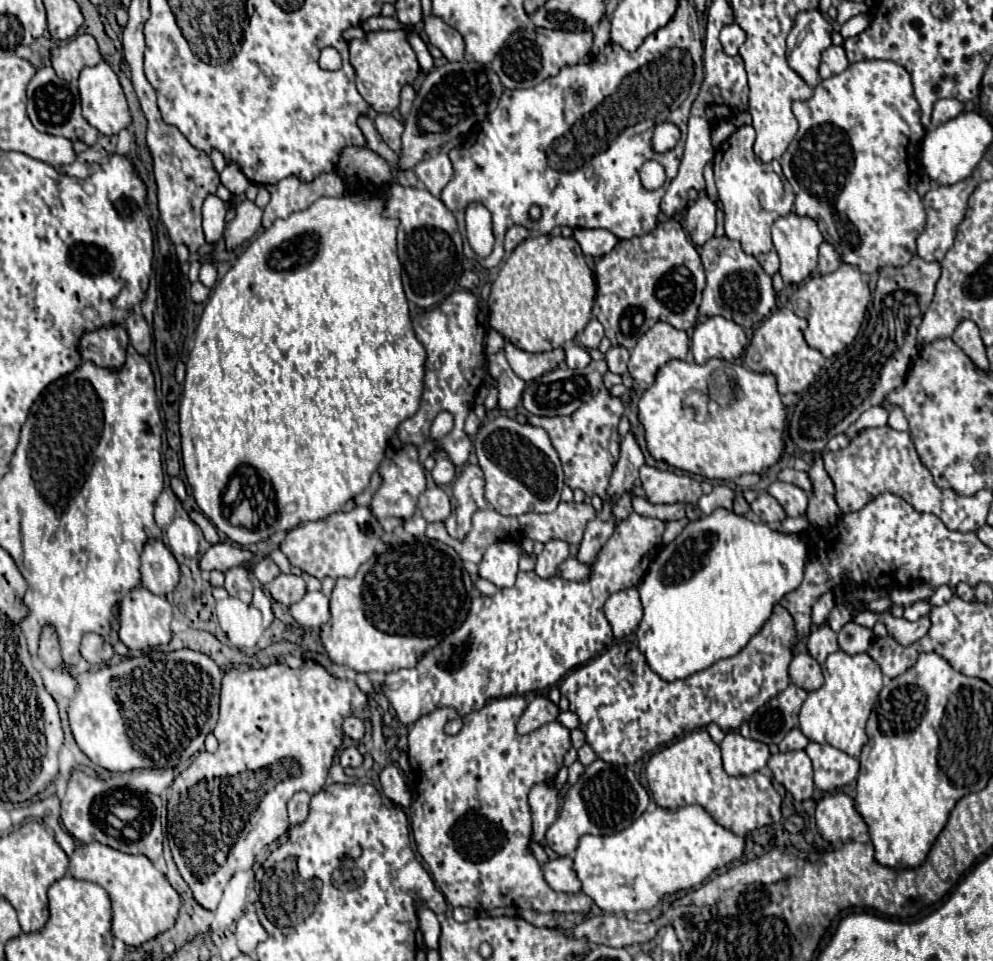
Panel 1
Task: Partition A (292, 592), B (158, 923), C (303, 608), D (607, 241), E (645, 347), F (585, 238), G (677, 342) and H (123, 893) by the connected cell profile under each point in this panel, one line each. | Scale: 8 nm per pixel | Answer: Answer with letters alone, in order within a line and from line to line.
A
B H
C
D F
E G

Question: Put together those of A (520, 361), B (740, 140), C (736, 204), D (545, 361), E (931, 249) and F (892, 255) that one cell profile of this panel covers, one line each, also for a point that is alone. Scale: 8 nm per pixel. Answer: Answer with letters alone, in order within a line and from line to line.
A D
B C
E
F

